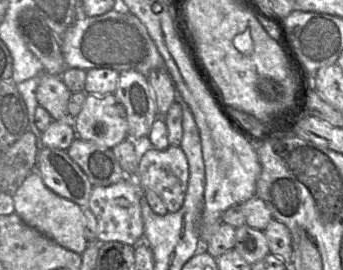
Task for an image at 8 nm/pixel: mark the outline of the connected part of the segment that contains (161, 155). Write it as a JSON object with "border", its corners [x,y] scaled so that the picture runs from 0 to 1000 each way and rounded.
{"border":[[[525,541],[481,556],[449,544],[408,589],[397,652],[373,652],[417,700],[458,715],[493,785],[516,785],[534,759],[551,663],[551,615]]]}

